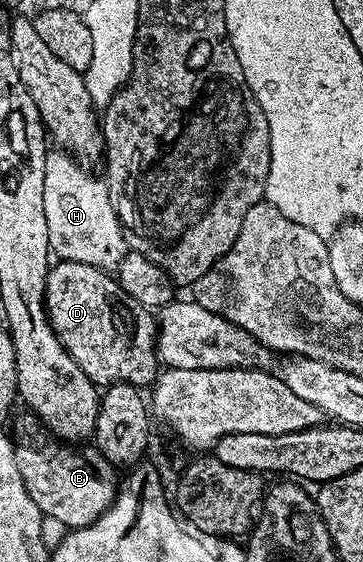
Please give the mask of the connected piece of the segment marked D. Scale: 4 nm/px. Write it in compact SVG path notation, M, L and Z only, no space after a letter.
M56 261L49 266L44 286L44 309L60 344L97 385L133 383L144 389L155 383L157 320L149 308L130 297L103 267L78 261Z

